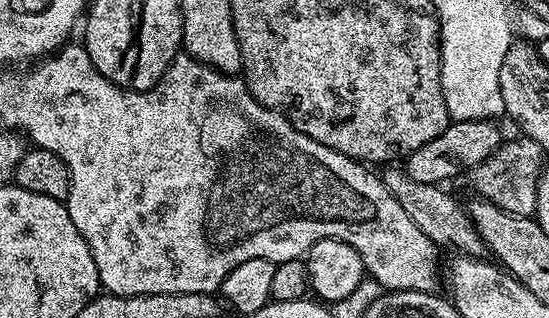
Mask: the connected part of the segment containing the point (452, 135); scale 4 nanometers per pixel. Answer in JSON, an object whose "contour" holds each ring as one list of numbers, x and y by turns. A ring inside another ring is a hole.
{"contour":[[454,120,439,134,439,138,431,138,419,150,404,157,405,172,415,178,415,182,444,185,445,180,453,180,456,176,472,173,473,169,483,163,503,143,503,135,496,128,493,120]]}

